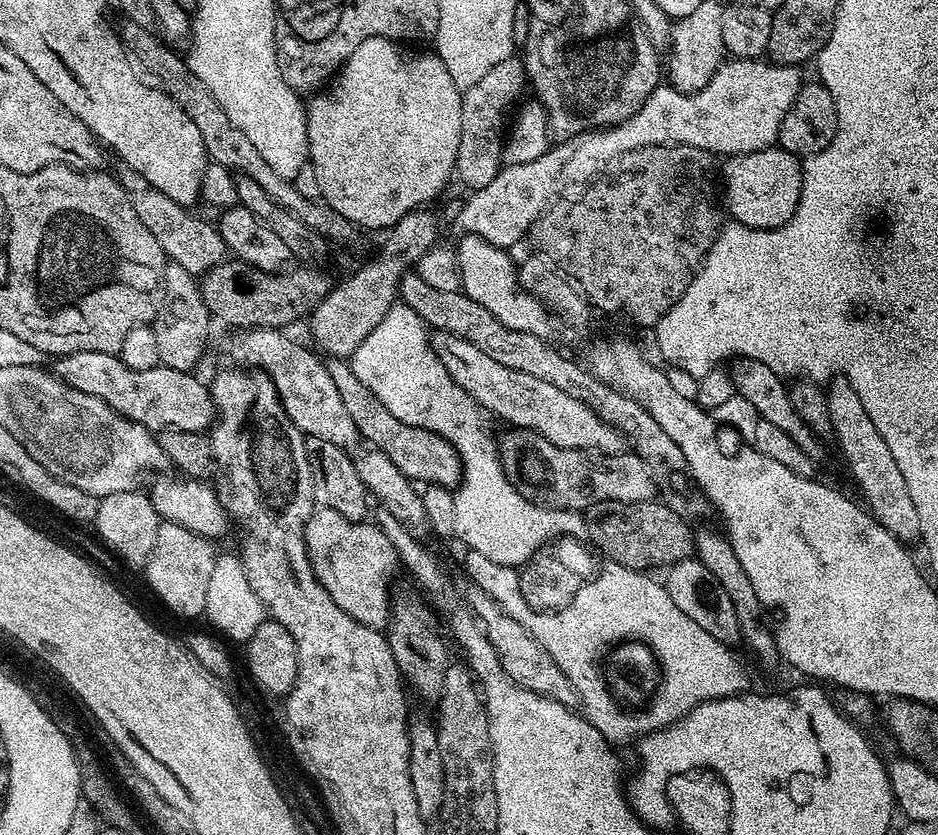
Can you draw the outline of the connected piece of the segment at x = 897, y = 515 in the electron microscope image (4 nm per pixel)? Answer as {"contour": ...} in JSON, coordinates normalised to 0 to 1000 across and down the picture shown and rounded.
{"contour":[[[891,453],[882,461],[881,475],[883,501],[887,507],[886,521],[891,522],[891,532],[904,554],[904,565],[921,593],[920,602],[924,612],[930,614],[939,630],[949,635],[955,647],[980,648],[982,640],[979,611],[974,611],[974,596],[970,596],[970,587],[966,587],[966,572],[962,572],[962,563],[957,563],[957,553],[953,553],[949,534],[940,529],[940,520],[936,520],[932,505],[928,505],[915,472],[910,472],[904,455]]]}

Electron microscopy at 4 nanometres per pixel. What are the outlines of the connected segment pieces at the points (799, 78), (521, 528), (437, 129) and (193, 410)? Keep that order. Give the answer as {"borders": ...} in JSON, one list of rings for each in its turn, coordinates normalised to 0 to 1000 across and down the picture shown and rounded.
{"borders":[[[[776,69],[763,83],[753,104],[743,110],[700,103],[686,127],[663,147],[598,169],[569,193],[534,200],[522,223],[506,226],[491,247],[490,278],[546,299],[558,283],[560,286],[564,281],[568,266],[601,232],[596,230],[613,220],[626,222],[672,180],[698,172],[735,172],[756,184],[769,182],[769,188],[775,189],[824,176],[830,169],[834,146],[854,101],[858,99],[859,91],[853,86],[856,85],[846,77],[825,77],[810,69]]],[[[421,363],[417,371],[388,406],[388,412],[373,429],[375,448],[403,477],[416,496],[434,509],[441,509],[465,517],[485,534],[490,545],[491,578],[485,588],[484,630],[485,643],[491,646],[498,657],[522,668],[529,677],[555,679],[579,651],[596,643],[618,644],[624,641],[623,619],[617,612],[602,611],[599,607],[582,608],[571,604],[564,595],[555,593],[537,564],[533,541],[518,502],[519,497],[507,479],[482,453],[471,437],[459,414],[459,404],[455,389],[448,378],[431,363]]],[[[409,43],[390,46],[373,65],[371,73],[365,78],[356,95],[349,102],[348,108],[342,109],[334,125],[327,126],[328,135],[328,186],[338,206],[341,235],[360,256],[373,261],[373,266],[384,269],[385,274],[406,273],[413,275],[426,265],[433,256],[451,250],[473,224],[478,214],[483,214],[486,204],[486,186],[488,184],[488,170],[493,160],[493,107],[486,102],[484,93],[480,93],[480,84],[469,73],[469,68],[456,62],[434,62],[434,56],[428,55],[421,48],[413,48]]],[[[76,420],[63,428],[59,449],[76,465],[100,472],[109,477],[123,493],[129,493],[136,503],[150,508],[163,520],[174,519],[176,515],[194,515],[195,517],[221,519],[228,507],[228,490],[226,472],[221,459],[209,451],[205,446],[191,446],[184,441],[167,438],[165,441],[141,441],[133,436],[127,425],[117,422],[83,422]]]]}

